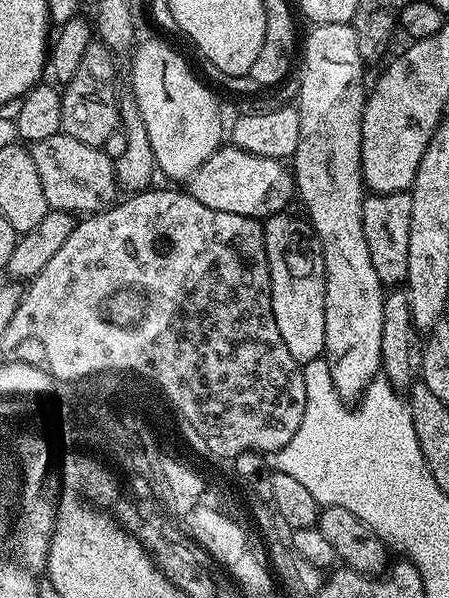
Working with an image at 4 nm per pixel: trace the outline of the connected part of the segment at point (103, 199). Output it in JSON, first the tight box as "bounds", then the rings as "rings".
{"bounds":[29,133,119,217],"rings":[[[58,133],[32,144],[29,152],[35,161],[35,169],[39,169],[39,181],[43,181],[43,197],[47,197],[52,210],[84,217],[112,207],[118,198],[119,188],[113,172],[113,160],[104,150],[83,145],[83,141],[75,141],[75,137]]]}

